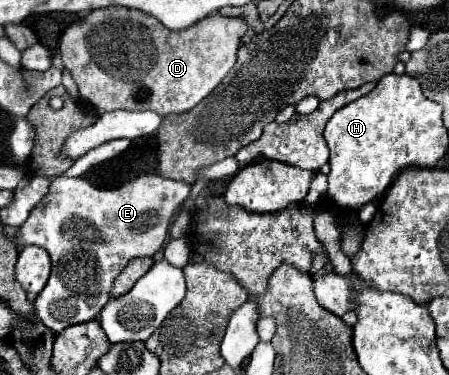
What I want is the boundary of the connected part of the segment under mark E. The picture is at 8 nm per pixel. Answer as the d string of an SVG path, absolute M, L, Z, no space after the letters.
M140 176L136 180L126 182L120 188L104 190L92 186L84 178L54 178L48 194L40 200L40 204L32 210L30 218L18 228L16 238L22 244L36 244L50 254L52 274L46 288L38 294L34 302L34 310L38 318L52 330L60 332L68 326L82 324L94 320L100 310L106 306L110 298L112 282L120 276L124 266L138 256L154 256L162 244L166 242L166 232L172 216L182 208L184 200L190 194L190 184L168 180L162 176Z

